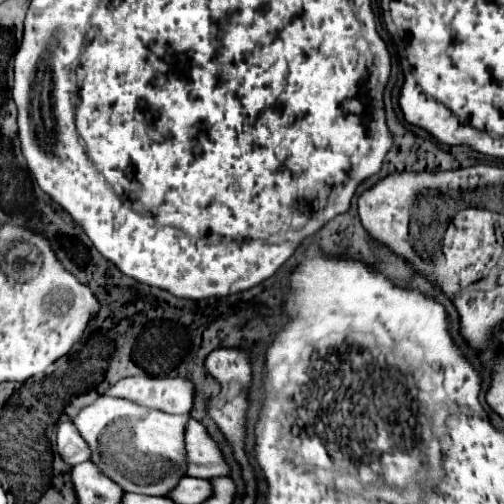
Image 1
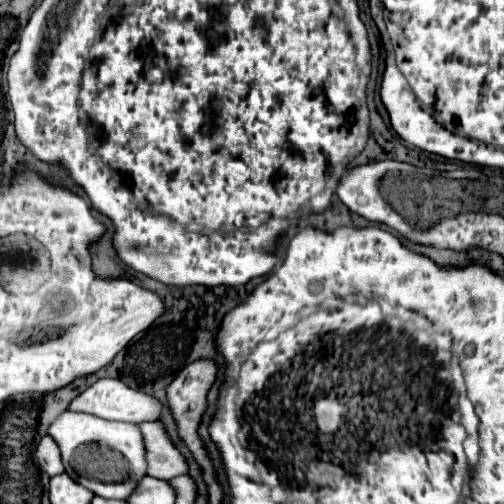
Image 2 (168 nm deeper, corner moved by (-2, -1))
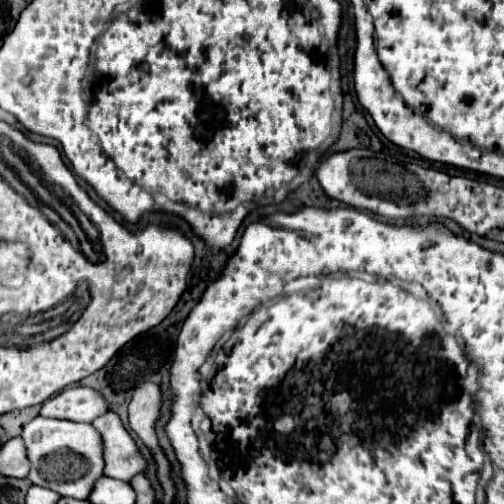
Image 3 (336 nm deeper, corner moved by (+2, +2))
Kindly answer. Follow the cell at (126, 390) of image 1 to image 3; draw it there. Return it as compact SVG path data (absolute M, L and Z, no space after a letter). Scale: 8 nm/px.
M70 387L58 393L56 397L48 399L40 415L50 417L50 419L66 419L66 421L76 421L76 423L90 423L96 419L100 413L108 411L108 403L104 397L100 397L98 391L90 387Z

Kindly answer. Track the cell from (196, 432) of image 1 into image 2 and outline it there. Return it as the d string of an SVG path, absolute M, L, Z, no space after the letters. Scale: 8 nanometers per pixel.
M144 422L140 428L148 444L148 476L172 480L176 476L188 474L188 462L174 446L162 422Z

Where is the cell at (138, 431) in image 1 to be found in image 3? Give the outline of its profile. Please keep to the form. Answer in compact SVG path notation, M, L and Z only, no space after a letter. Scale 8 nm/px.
M36 417L28 425L24 425L20 439L24 441L30 461L30 471L26 479L30 479L32 485L48 487L60 497L84 499L88 497L92 481L102 477L104 459L100 457L100 437L90 423Z

